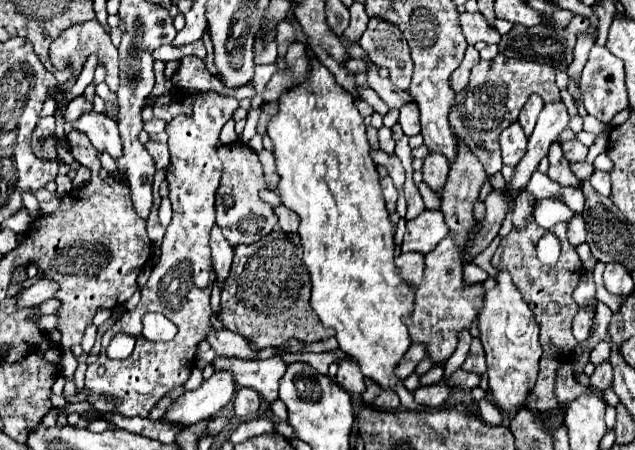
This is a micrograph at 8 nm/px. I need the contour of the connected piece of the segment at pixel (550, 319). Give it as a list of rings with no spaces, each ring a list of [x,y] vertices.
[[[531,216],[525,224],[525,228],[513,228],[513,232],[509,232],[491,264],[499,270],[507,270],[513,278],[513,284],[519,288],[519,292],[523,294],[523,300],[527,302],[527,306],[533,310],[535,314],[535,320],[539,322],[541,326],[541,346],[543,346],[543,356],[541,356],[541,362],[539,362],[539,378],[537,378],[537,388],[533,388],[533,396],[529,396],[529,404],[527,408],[539,408],[539,412],[547,412],[547,410],[553,410],[557,406],[557,398],[553,394],[553,382],[555,382],[555,370],[559,368],[559,364],[563,360],[567,360],[573,352],[573,348],[577,346],[577,340],[573,338],[571,334],[571,322],[575,318],[575,314],[579,312],[579,306],[577,302],[571,298],[575,286],[579,284],[579,278],[583,274],[583,266],[581,266],[581,260],[575,252],[575,248],[569,244],[567,240],[567,224],[561,222],[557,226],[551,228],[551,232],[561,240],[561,258],[555,266],[545,266],[537,260],[537,254],[535,254],[535,246],[539,242],[539,238],[543,236],[543,228],[537,226],[535,218]]]

